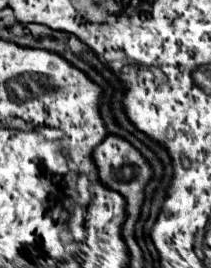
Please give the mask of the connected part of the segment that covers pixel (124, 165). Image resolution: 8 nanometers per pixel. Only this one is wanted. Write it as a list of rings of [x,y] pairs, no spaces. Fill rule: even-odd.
[[[108,134],[106,140],[94,150],[94,162],[98,164],[98,170],[100,170],[100,180],[120,192],[122,196],[126,196],[126,202],[128,202],[128,220],[124,224],[124,230],[122,230],[122,236],[126,240],[126,244],[134,242],[134,226],[138,222],[138,216],[140,216],[140,210],[142,210],[142,202],[144,202],[144,188],[146,184],[152,180],[154,172],[150,168],[150,162],[140,154],[138,148],[134,148],[126,138],[118,136],[118,134]]]

